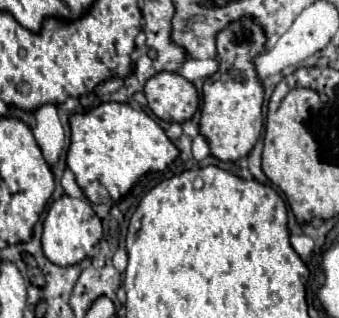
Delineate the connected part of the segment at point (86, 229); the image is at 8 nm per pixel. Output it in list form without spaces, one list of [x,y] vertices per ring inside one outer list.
[[[62,195],[58,201],[50,205],[42,227],[42,249],[44,249],[44,255],[54,265],[64,267],[64,265],[80,263],[84,257],[92,253],[94,245],[100,239],[102,239],[102,223],[86,199],[74,199],[74,197]]]

